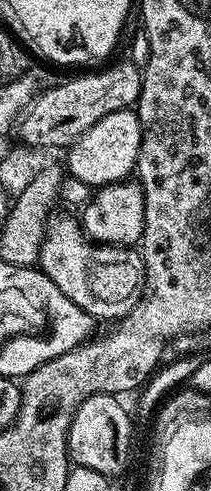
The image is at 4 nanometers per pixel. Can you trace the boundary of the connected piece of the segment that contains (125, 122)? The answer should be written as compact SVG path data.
M135 110L106 113L102 121L90 125L90 129L86 129L86 133L82 133L80 138L67 148L67 174L71 178L73 175L78 182L85 183L86 186L92 187L91 189L102 188L107 183L123 183L136 170L143 136L140 118L136 116Z

